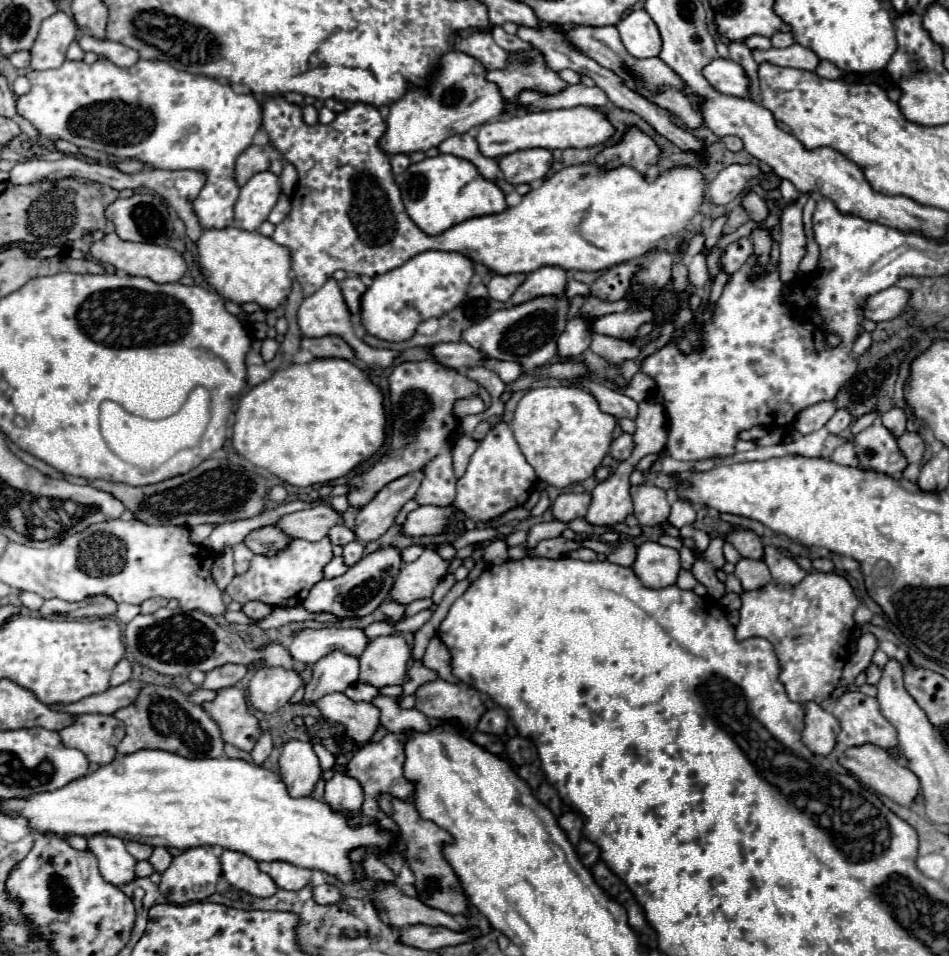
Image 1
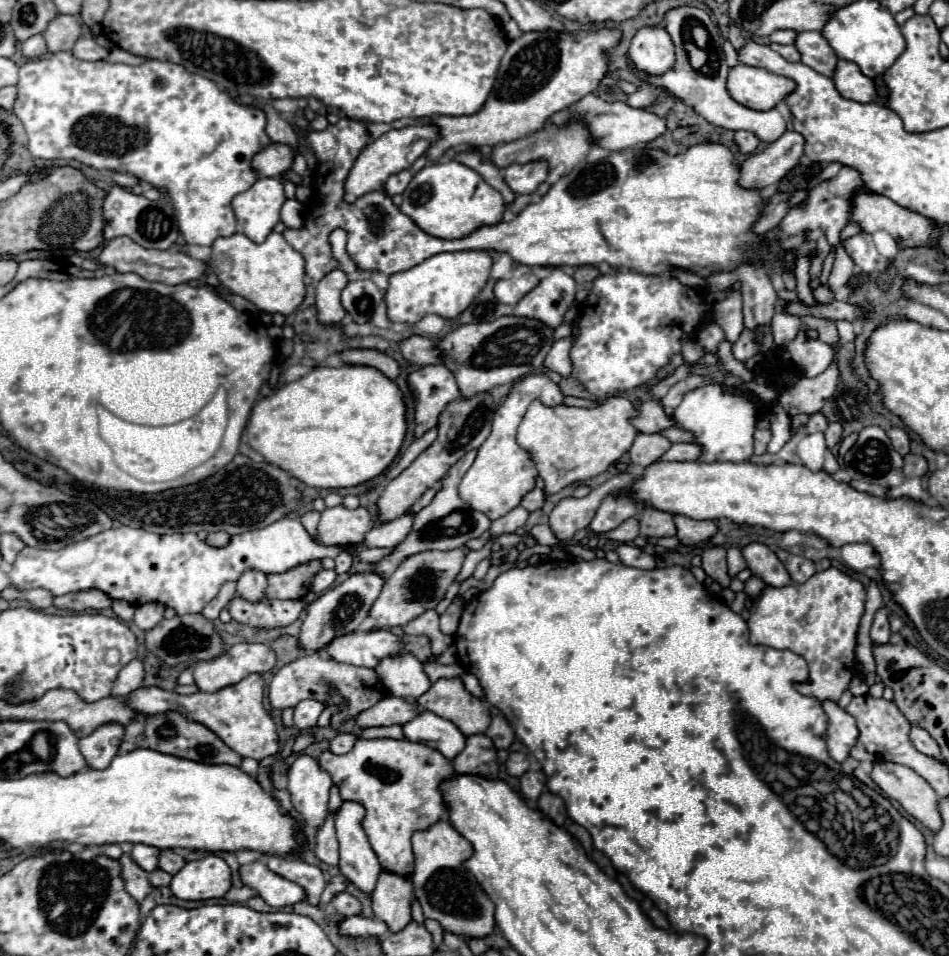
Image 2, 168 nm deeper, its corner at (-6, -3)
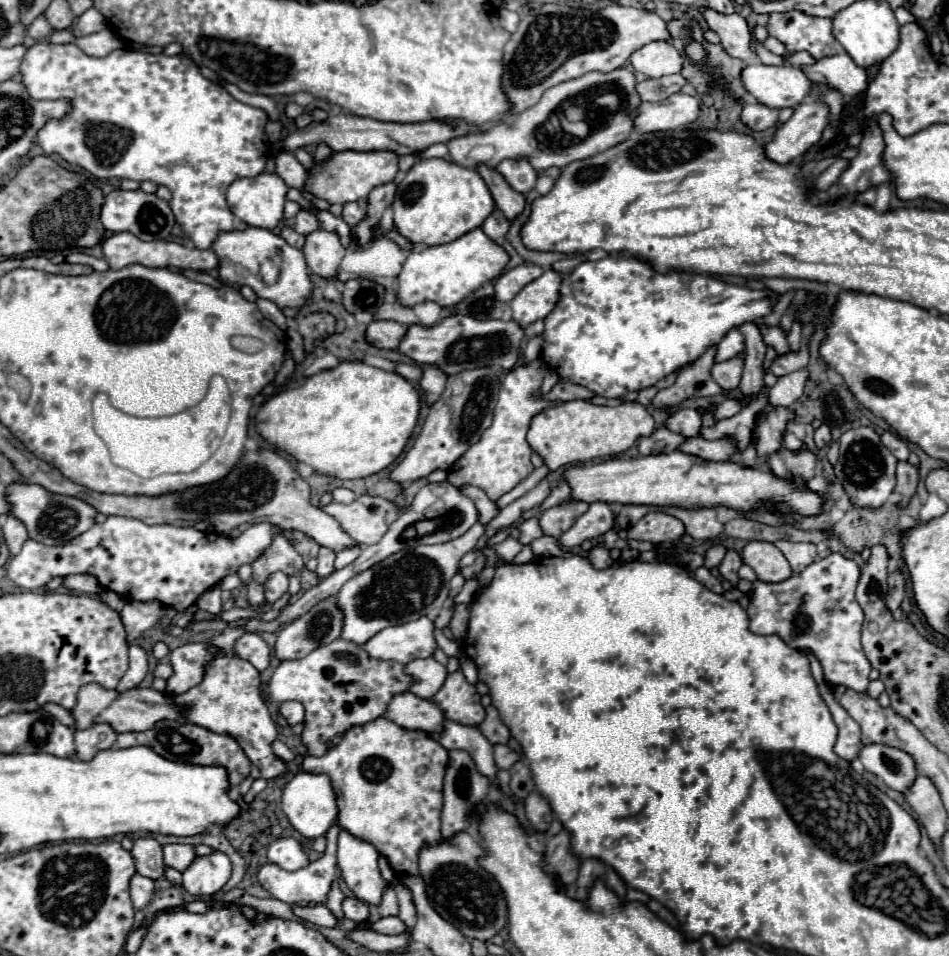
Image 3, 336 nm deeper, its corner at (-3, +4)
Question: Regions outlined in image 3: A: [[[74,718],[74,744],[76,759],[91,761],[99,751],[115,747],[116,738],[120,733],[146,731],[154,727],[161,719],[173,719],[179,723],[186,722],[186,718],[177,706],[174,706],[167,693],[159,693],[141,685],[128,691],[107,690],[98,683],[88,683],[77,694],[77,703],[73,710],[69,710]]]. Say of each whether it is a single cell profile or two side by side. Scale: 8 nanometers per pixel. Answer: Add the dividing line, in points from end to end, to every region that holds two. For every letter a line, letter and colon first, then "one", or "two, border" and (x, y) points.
A: two, border (75, 730), (87, 728), (95, 723), (105, 722), (118, 733)

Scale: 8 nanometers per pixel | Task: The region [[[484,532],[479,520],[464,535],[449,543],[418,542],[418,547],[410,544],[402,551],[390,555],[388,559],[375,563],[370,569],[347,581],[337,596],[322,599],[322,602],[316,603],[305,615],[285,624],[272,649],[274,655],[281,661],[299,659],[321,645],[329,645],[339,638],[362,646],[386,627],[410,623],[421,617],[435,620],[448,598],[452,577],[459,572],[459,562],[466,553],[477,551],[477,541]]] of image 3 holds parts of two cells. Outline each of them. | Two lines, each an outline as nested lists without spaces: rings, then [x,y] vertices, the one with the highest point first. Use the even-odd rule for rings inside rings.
[[[479,520],[464,535],[449,543],[418,542],[418,547],[412,547],[414,544],[410,544],[347,581],[337,594],[338,607],[343,612],[341,639],[362,646],[386,627],[410,623],[421,617],[435,620],[442,604],[448,598],[452,577],[459,572],[459,562],[466,553],[477,551],[477,541],[484,532]]]
[[[331,595],[330,598],[322,599],[322,602],[316,603],[305,615],[294,619],[290,624],[285,624],[278,633],[277,641],[272,650],[281,661],[299,659],[309,655],[311,651],[321,645],[329,645],[335,639],[341,638],[342,629],[343,612],[338,607],[337,596]]]

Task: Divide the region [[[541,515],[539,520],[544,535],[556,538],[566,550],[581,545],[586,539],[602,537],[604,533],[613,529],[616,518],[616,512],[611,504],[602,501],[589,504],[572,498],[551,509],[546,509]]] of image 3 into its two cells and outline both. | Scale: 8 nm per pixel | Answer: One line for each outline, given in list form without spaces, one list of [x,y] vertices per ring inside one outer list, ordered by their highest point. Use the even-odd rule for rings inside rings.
[[[570,498],[560,505],[546,509],[539,517],[544,535],[559,539],[583,513],[588,511],[588,508],[589,503]]]
[[[602,501],[594,502],[589,504],[588,511],[583,513],[576,523],[557,540],[562,548],[570,550],[581,545],[586,539],[602,537],[604,533],[613,529],[615,518],[616,512],[611,504]]]

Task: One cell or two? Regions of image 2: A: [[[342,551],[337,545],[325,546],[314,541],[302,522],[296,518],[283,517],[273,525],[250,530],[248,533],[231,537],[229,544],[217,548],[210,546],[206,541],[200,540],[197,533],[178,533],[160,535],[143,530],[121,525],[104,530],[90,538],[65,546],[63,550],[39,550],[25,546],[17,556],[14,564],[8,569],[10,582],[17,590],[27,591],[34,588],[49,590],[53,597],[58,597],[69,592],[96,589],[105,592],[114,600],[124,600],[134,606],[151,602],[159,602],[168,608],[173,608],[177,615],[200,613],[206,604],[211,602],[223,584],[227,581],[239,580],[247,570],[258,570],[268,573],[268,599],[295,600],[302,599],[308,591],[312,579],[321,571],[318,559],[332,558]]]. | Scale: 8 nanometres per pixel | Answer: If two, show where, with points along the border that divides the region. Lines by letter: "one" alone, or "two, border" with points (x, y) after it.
A: two, border (317, 560), (312, 559), (281, 573), (268, 573)

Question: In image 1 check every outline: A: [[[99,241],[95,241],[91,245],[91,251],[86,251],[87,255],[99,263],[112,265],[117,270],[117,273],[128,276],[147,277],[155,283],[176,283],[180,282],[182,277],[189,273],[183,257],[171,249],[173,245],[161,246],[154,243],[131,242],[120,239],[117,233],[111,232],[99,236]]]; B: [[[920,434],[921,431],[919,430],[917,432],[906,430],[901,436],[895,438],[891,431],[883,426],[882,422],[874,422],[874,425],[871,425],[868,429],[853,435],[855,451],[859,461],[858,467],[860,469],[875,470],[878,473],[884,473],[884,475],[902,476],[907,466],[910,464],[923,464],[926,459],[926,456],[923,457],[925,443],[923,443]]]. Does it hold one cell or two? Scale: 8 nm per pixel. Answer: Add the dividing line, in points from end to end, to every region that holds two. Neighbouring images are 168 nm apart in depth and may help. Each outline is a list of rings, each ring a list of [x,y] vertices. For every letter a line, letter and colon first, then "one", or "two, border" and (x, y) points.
A: one
B: two, border (898, 438), (898, 447), (909, 464)

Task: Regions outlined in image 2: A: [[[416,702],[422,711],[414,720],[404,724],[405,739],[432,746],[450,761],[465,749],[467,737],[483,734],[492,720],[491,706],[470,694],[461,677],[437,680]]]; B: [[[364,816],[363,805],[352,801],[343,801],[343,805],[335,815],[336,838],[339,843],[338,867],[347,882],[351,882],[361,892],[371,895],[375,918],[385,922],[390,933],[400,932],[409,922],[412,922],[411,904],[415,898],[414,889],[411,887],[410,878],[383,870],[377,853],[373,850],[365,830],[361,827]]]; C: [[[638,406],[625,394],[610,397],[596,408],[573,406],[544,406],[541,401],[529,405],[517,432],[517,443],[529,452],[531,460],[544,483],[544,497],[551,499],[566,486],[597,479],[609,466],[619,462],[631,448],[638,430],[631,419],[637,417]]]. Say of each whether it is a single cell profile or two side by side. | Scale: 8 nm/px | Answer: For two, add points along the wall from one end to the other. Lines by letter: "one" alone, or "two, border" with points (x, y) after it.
A: two, border (422, 710), (427, 709), (448, 719), (466, 737)
B: two, border (383, 870), (378, 875), (377, 883), (372, 889), (371, 894)
C: one

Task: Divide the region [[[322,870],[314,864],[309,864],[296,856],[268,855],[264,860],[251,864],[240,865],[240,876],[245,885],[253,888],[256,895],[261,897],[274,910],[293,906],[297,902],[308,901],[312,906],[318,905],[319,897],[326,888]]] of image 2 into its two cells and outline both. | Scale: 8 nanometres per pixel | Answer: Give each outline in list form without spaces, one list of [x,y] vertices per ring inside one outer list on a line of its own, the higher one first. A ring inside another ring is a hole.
[[[268,855],[264,858],[274,874],[287,878],[302,886],[307,892],[308,902],[312,906],[318,905],[319,897],[326,888],[326,881],[323,878],[322,870],[314,864],[309,864],[296,856]]]
[[[263,859],[240,865],[240,876],[242,882],[253,888],[256,895],[274,910],[308,901],[307,892],[302,886],[274,874]]]

